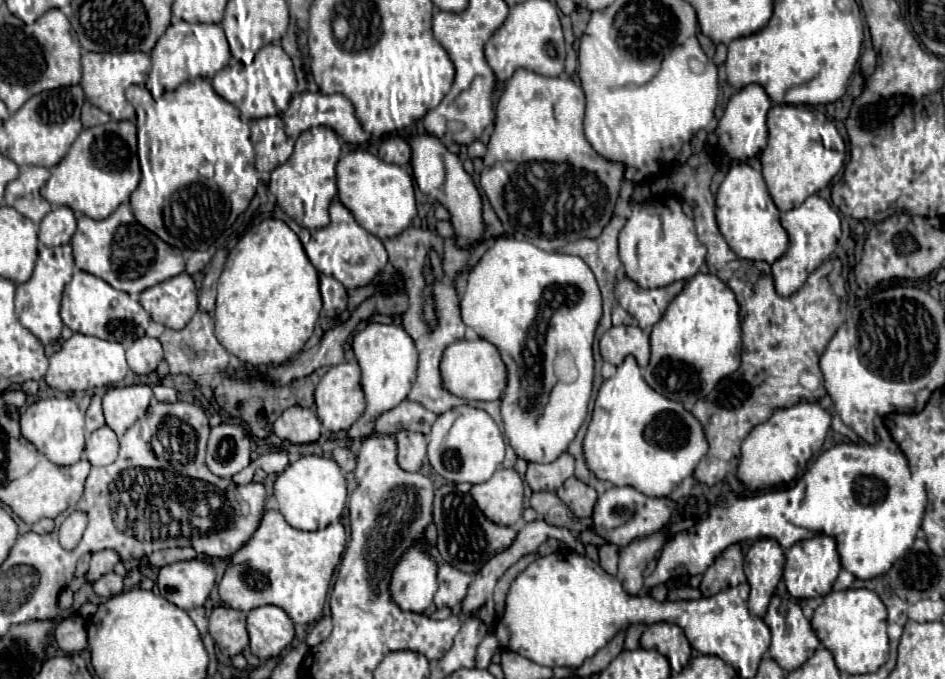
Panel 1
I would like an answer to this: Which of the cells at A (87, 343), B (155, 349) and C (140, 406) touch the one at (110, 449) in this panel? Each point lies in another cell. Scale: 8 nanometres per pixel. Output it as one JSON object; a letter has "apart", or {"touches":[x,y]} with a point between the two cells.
{"A":"apart","B":"apart","C":{"touches":[112,430]}}

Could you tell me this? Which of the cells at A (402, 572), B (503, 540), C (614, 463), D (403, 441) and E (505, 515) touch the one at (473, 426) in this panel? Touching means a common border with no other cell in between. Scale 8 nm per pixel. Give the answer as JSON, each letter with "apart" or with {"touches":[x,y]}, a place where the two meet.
{"A":"apart","B":{"touches":[450,482]},"C":"apart","D":{"touches":[426,450]},"E":{"touches":[488,478]}}

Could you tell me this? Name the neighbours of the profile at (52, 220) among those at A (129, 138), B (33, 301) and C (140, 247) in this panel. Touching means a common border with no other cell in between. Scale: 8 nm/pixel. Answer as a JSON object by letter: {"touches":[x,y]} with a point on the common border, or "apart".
{"A":{"touches":[68,207]},"B":{"touches":[55,245]},"C":{"touches":[76,226]}}

